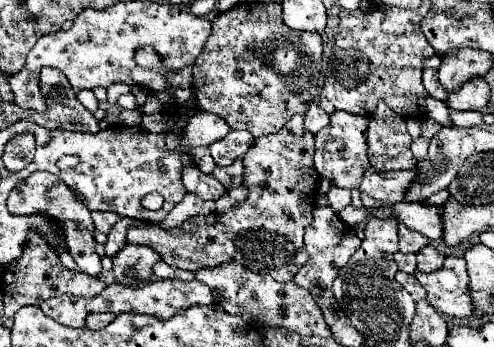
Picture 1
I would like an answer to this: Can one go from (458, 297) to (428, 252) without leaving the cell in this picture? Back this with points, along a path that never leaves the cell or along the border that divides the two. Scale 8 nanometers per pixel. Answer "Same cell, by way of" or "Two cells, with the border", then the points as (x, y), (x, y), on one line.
Two cells, with the border (417, 270), (422, 271), (423, 273), (432, 273), (433, 271), (437, 271), (438, 268), (441, 268), (444, 265), (446, 256)

